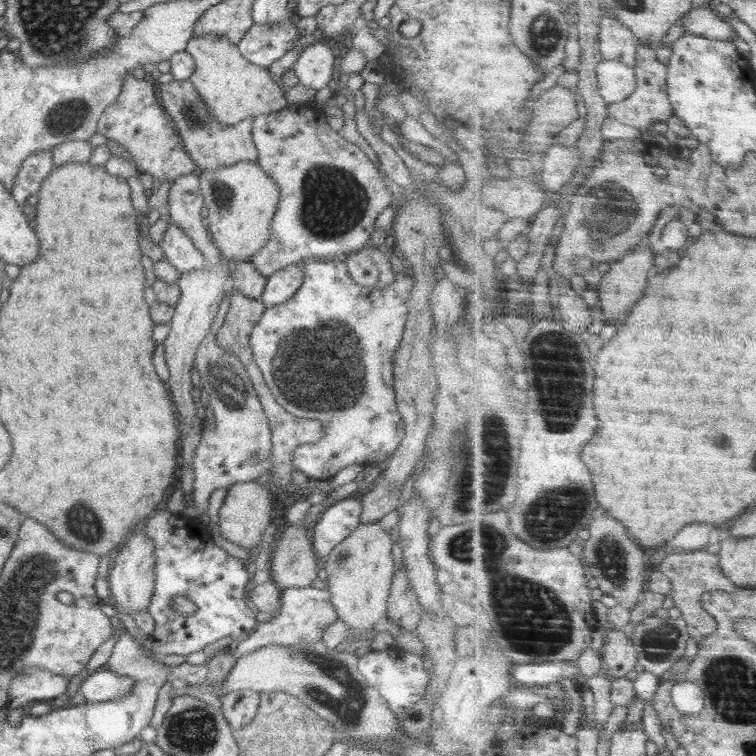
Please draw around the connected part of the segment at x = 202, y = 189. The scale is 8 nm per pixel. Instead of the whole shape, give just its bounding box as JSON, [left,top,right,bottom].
[197,162,280,262]

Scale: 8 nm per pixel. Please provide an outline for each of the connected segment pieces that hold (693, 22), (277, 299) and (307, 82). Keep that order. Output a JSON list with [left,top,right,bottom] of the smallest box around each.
[[683,5,740,42],[260,264,304,308],[292,40,336,90]]

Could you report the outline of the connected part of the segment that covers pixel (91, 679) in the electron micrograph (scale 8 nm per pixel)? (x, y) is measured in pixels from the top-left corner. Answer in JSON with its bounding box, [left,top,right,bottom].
[78,668,135,703]

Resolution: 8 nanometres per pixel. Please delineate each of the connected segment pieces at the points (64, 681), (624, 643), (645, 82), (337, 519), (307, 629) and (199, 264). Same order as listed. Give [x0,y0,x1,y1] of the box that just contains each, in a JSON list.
[[7,667,69,711],[603,628,641,678],[610,45,675,130],[311,498,362,566],[232,586,339,661],[159,221,207,274]]

